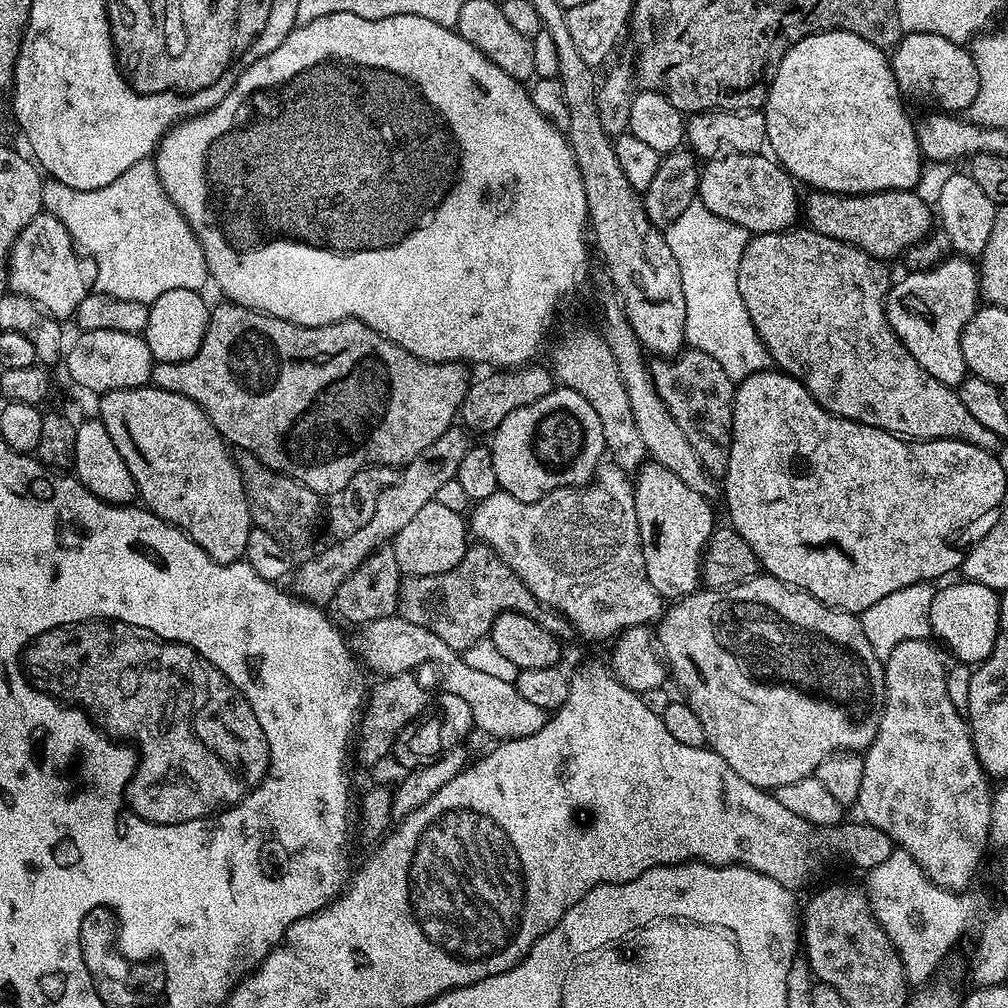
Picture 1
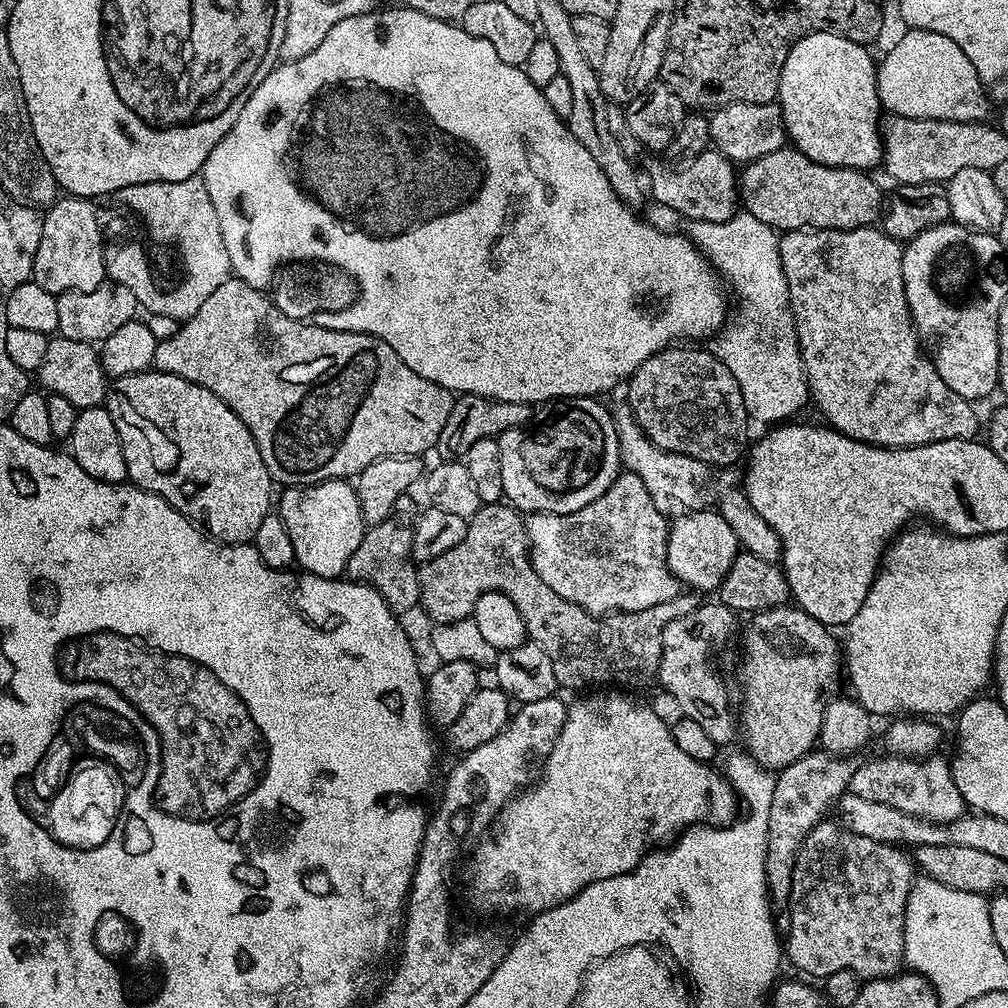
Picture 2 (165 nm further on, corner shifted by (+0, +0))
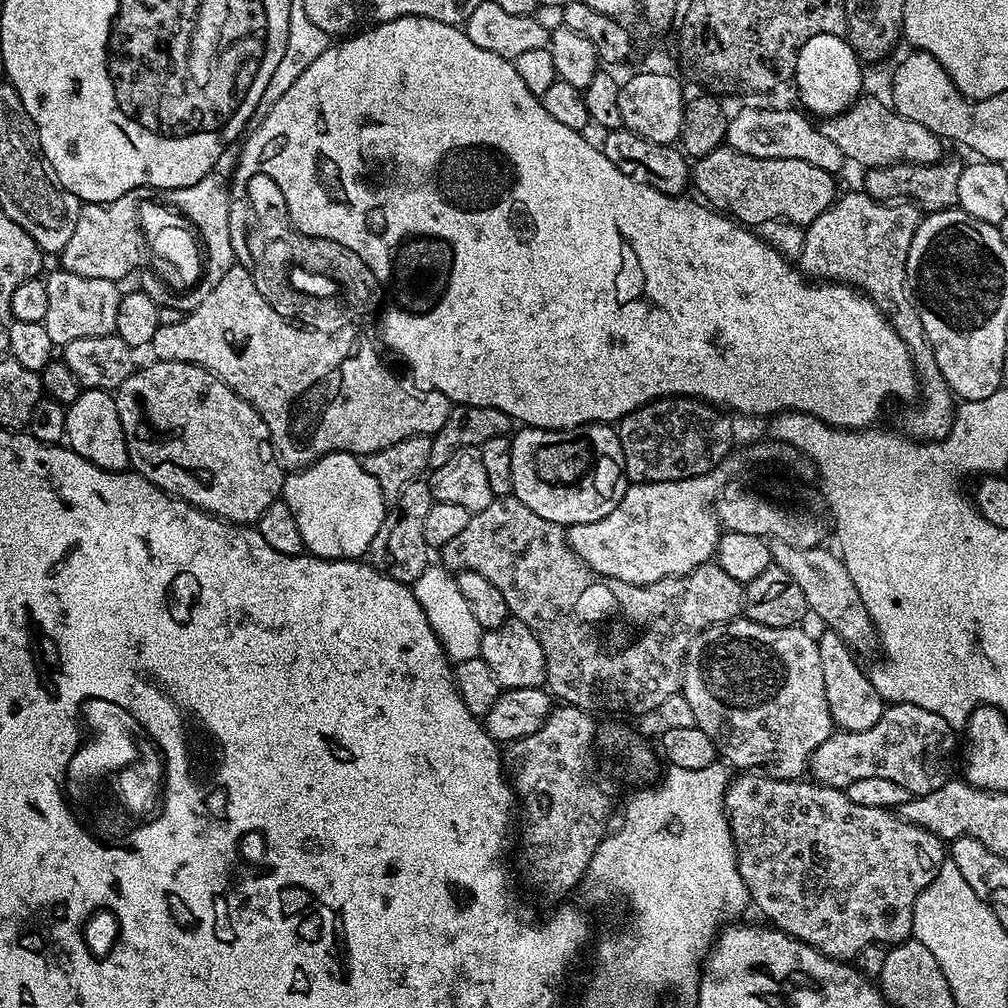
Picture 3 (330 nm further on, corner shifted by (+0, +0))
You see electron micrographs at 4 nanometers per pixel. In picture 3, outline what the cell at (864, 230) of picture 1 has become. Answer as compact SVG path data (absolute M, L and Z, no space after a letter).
M727 146L710 150L690 168L690 180L701 192L699 195L716 211L745 226L759 226L771 220L812 224L836 199L836 179L833 173L798 158L754 158Z

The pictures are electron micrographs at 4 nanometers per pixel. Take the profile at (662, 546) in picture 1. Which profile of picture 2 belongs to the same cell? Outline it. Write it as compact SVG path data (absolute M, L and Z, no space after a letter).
M719 511L691 512L675 517L668 525L666 558L670 570L685 589L715 593L741 550L738 538L734 538L734 530L730 530L726 518L722 518Z

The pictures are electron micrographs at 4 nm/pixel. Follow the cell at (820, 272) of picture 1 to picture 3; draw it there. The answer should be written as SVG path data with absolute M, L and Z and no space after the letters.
M863 190L848 192L845 196L844 193L837 195L831 206L822 214L818 214L818 218L814 218L814 222L804 228L804 245L798 257L798 267L805 276L817 282L850 284L860 289L880 307L880 312L890 322L890 326L894 326L902 342L906 342L912 355L912 365L916 368L920 405L905 418L903 431L914 440L941 440L950 430L958 404L946 378L942 378L942 370L938 370L938 362L934 362L934 350L926 338L926 330L922 330L922 318L918 318L916 303L912 300L912 292L908 289L906 278L910 242L914 242L914 234L921 219L921 209L911 202L875 200Z

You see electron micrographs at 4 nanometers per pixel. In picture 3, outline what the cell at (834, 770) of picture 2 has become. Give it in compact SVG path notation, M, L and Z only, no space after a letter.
M888 704L882 718L870 726L870 730L834 732L826 742L818 746L809 760L809 775L821 784L846 790L854 782L865 778L886 778L886 782L898 782L902 790L912 796L925 796L942 786L953 775L952 755L958 752L958 732L946 722L946 718L934 714L934 710L922 710L913 704Z

